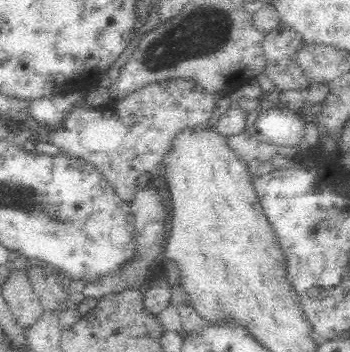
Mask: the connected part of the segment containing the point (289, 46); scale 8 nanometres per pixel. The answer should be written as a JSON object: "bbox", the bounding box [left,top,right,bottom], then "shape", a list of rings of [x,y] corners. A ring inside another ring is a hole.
{"bbox":[262,24,305,91],"shape":[[[279,24],[271,32],[264,33],[262,51],[264,74],[276,85],[276,91],[305,89],[302,73],[293,64],[293,52],[302,42],[297,32]]]}

